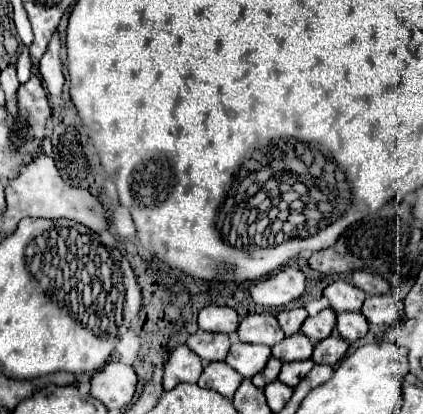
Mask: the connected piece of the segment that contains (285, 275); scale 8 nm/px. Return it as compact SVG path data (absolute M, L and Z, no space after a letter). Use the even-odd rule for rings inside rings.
M285 267L275 277L257 281L251 287L251 297L263 307L283 307L305 291L305 275L297 267Z

